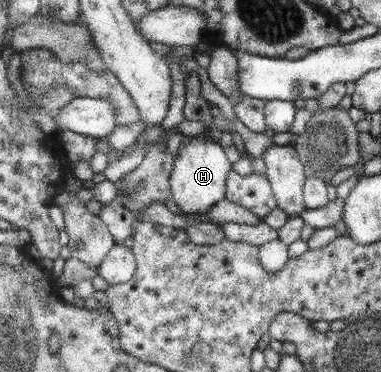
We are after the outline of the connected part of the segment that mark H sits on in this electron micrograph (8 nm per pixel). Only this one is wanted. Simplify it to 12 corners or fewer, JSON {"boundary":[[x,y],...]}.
{"boundary":[[184,137],[170,175],[183,213],[224,198],[232,170],[219,137]]}

